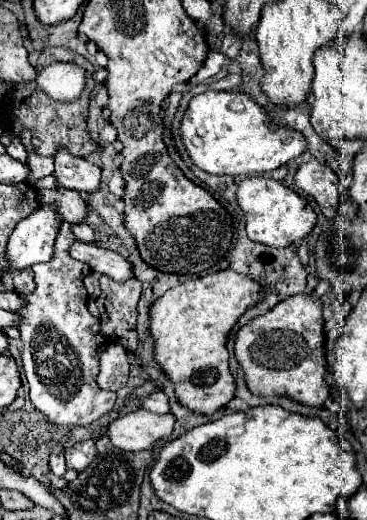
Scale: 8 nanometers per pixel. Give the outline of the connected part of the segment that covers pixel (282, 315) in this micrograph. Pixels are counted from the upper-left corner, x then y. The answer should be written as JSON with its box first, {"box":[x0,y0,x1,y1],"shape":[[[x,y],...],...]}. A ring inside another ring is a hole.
{"box":[234,295,330,407],"shape":[[[294,295],[238,329],[234,339],[234,357],[254,395],[284,395],[308,407],[322,407],[330,395],[330,387],[324,381],[326,369],[322,361],[322,343],[322,301],[314,295]]]}

